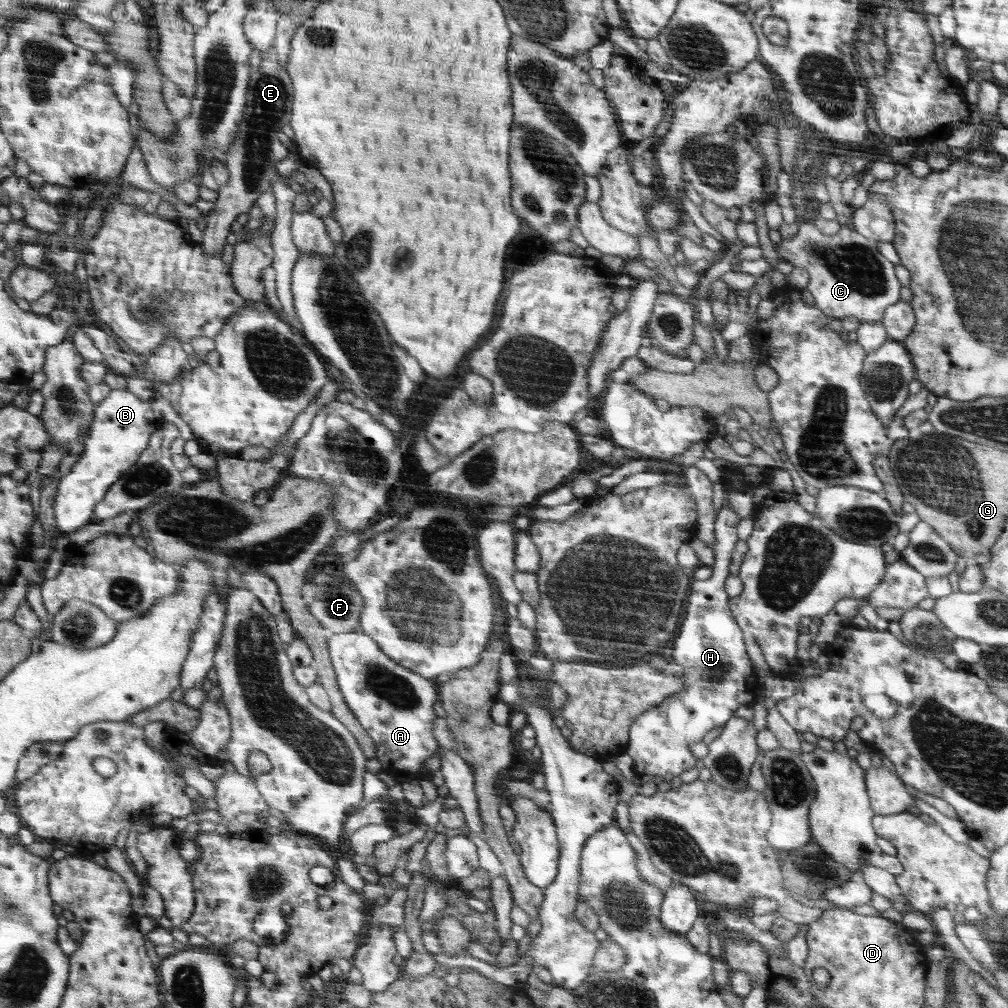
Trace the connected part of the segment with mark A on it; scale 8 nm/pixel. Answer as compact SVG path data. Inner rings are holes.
M352 632L350 634L329 634L328 648L330 660L333 664L338 689L346 701L348 708L354 713L356 720L366 730L370 739L376 744L376 760L382 764L383 771L387 771L397 782L402 784L410 780L429 780L430 772L424 768L426 760L434 756L438 742L434 738L434 710L432 706L438 702L438 684L434 680L422 677L422 674L414 673L406 666L388 657L378 642L364 632Z

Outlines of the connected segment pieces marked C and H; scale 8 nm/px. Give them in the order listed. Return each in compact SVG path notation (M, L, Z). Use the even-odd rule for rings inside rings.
M812 215L799 222L798 233L793 238L782 240L780 245L774 247L780 260L794 267L804 267L808 271L809 282L805 289L812 294L815 306L831 317L839 319L854 317L861 322L881 322L889 306L896 305L900 300L898 290L902 288L902 284L897 276L894 276L894 264L882 256L878 242L858 233L850 225L841 225L835 234L827 234L815 225Z
M728 502L715 516L714 526L714 564L711 566L712 575L708 579L702 579L690 584L689 602L686 605L686 617L682 619L682 626L678 632L678 638L674 639L673 657L674 670L680 668L680 676L684 679L684 690L678 694L666 698L665 702L654 709L646 710L633 723L629 733L629 748L627 753L633 760L633 771L641 784L654 782L670 782L676 776L684 774L686 770L694 768L698 761L690 751L690 744L700 742L716 727L723 727L726 722L734 716L734 711L741 705L752 705L758 694L761 692L760 682L757 680L756 668L749 658L749 653L745 649L744 633L738 626L737 619L730 612L729 601L731 598L725 592L725 582L728 580L729 566L732 562L732 554L737 546L736 524L738 518L728 506Z

